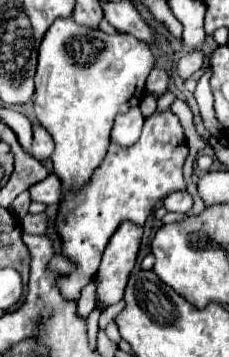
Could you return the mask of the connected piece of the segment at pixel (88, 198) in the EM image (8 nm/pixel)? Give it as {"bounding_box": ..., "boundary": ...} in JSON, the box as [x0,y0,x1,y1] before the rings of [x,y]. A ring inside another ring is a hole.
{"bounding_box":[57,112,189,298],"boundary":[[[153,112],[145,118],[141,138],[125,148],[111,140],[103,162],[95,168],[89,184],[79,190],[71,190],[57,214],[57,232],[63,240],[63,254],[77,264],[77,270],[59,278],[59,288],[67,298],[79,298],[81,288],[97,274],[103,250],[111,234],[119,228],[119,222],[131,220],[135,224],[145,224],[147,216],[153,212],[159,200],[167,194],[185,190],[183,164],[189,154],[187,140],[179,118],[171,112]]]}

